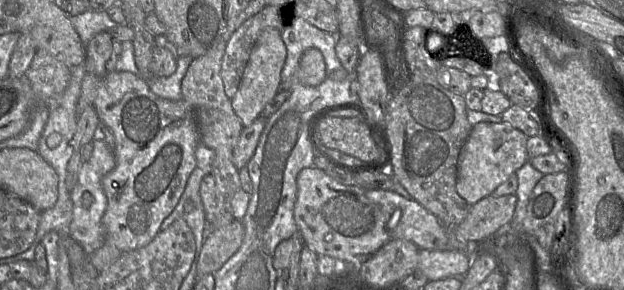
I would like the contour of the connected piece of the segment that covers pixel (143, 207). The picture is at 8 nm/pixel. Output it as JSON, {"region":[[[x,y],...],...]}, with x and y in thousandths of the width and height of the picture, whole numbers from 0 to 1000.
{"region":[[[178,245],[165,266],[138,252],[125,348],[125,397],[147,362],[160,421],[179,452],[184,476],[186,569],[163,617],[171,714],[163,748],[165,845],[143,883],[157,941],[184,903],[196,872],[237,845],[256,797],[258,772],[279,724],[314,576],[313,514],[321,493],[309,376],[293,345],[269,345],[247,324],[237,276],[207,245]]]}

